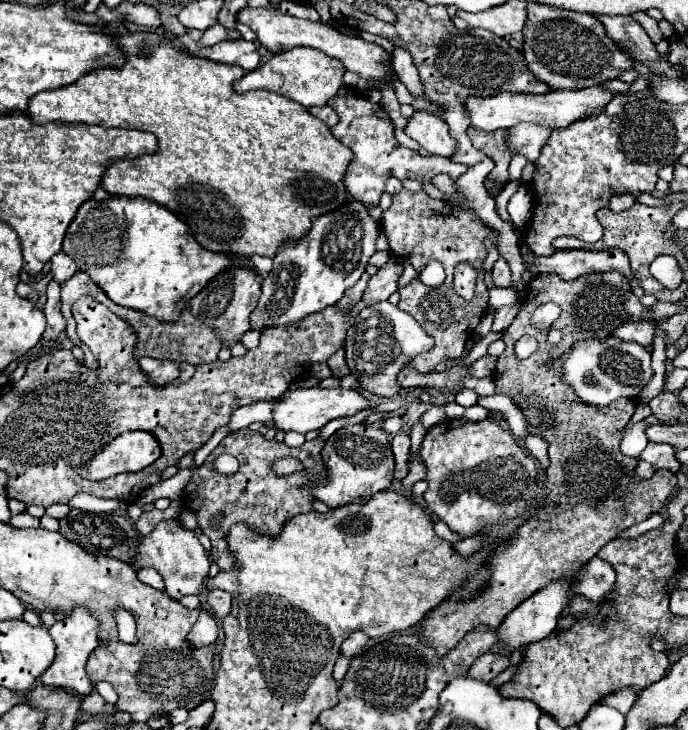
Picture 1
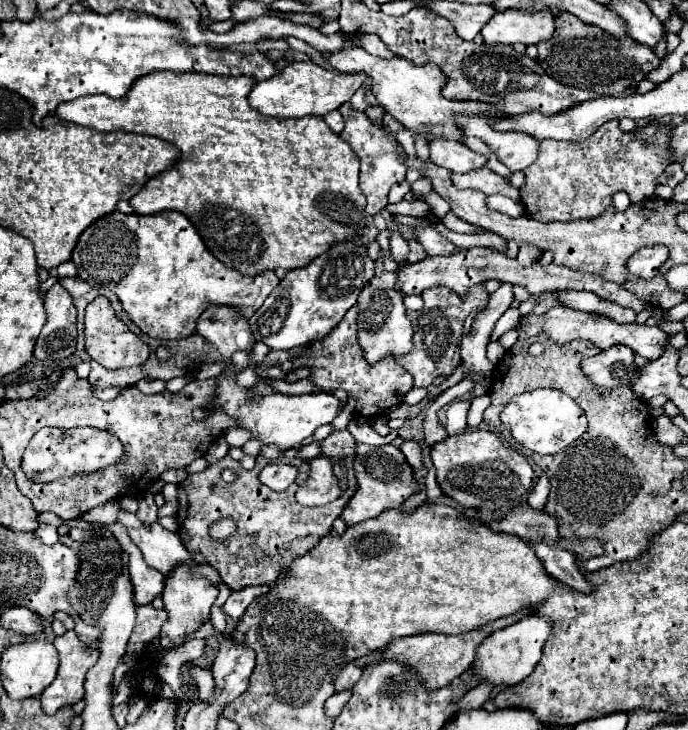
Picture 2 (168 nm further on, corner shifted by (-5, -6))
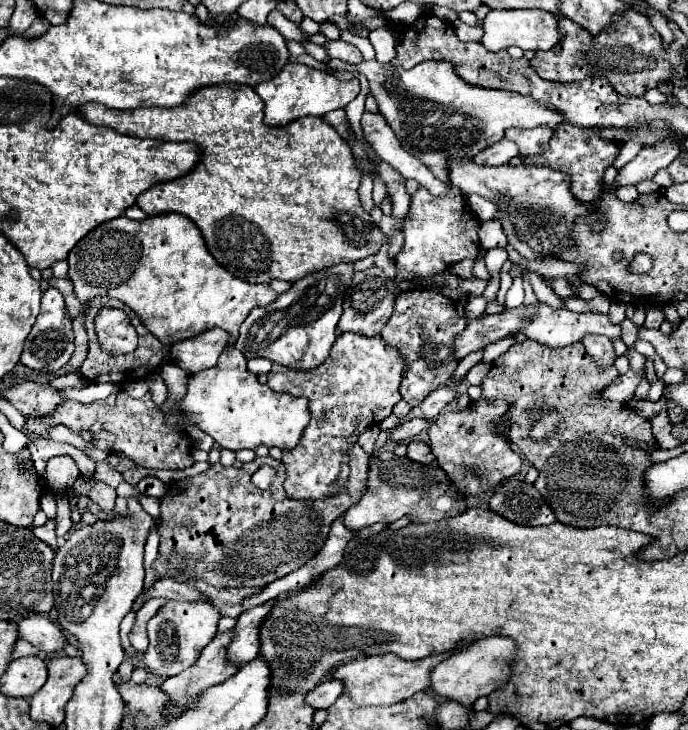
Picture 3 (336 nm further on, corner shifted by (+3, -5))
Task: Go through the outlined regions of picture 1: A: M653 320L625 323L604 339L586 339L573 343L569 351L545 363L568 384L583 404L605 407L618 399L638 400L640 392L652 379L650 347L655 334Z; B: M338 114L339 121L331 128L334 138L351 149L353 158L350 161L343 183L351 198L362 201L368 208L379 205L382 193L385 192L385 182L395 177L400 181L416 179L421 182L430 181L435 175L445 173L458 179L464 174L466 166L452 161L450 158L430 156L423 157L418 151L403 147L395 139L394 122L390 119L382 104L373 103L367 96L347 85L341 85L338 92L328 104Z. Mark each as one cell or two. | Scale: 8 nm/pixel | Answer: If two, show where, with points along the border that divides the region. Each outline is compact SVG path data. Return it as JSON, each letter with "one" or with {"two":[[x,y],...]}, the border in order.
{"A":{"two":[[612,335],[624,340],[631,340],[644,347]]},"B":"one"}

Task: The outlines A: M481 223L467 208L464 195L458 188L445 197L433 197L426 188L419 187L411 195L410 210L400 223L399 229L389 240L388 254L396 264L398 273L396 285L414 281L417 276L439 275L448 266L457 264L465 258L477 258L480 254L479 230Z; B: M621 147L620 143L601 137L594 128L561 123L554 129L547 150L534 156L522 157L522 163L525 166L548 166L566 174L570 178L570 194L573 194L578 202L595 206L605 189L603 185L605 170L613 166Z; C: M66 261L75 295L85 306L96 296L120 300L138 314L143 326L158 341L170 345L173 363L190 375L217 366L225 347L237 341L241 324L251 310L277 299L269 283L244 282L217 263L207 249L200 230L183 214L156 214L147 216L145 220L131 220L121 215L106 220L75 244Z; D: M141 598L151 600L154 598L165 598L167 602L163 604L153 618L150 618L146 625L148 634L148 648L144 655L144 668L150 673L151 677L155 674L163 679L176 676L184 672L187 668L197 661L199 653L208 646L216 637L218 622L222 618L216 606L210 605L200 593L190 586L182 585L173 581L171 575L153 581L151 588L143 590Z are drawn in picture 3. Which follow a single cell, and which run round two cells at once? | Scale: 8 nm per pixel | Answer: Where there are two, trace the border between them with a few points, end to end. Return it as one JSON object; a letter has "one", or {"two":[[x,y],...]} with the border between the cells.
{"A":{"two":[[400,226],[403,241],[400,249],[393,257],[394,260]]},"B":"one","C":{"two":[[228,343],[229,334],[221,327],[214,326],[170,345]]},"D":{"two":[[167,600],[186,600],[204,600]]}}

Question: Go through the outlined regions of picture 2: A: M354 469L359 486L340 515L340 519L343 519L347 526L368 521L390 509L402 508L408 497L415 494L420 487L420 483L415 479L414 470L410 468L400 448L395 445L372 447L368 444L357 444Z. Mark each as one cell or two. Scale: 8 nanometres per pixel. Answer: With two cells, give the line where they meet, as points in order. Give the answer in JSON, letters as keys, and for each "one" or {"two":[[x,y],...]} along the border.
{"A":"one"}

